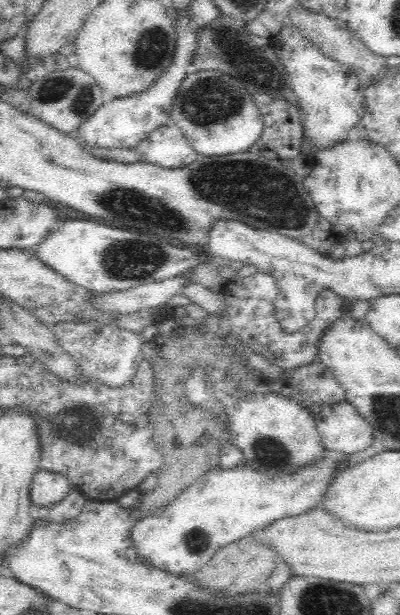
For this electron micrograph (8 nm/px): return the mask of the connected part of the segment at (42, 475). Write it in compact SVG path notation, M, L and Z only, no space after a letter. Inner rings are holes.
M40 469L34 475L30 486L30 501L34 508L51 507L60 502L73 487L66 475Z

